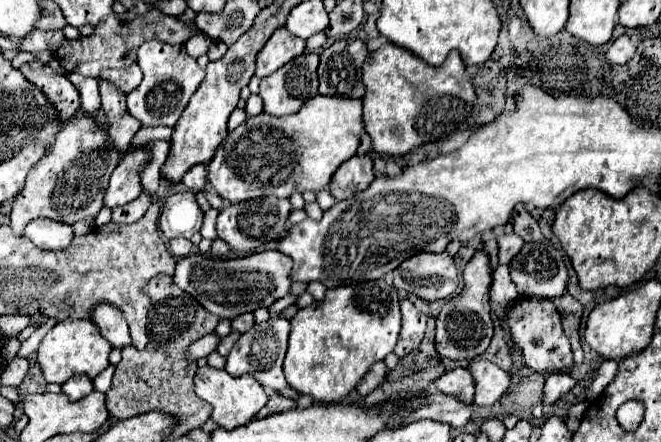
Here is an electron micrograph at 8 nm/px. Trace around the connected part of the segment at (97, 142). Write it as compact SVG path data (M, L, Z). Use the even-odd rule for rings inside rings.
M88 116L72 118L58 134L48 154L30 170L24 190L14 198L10 226L16 236L24 236L24 228L34 218L50 218L56 222L74 224L86 216L96 216L102 210L104 190L118 162L118 152L108 142L108 136Z

